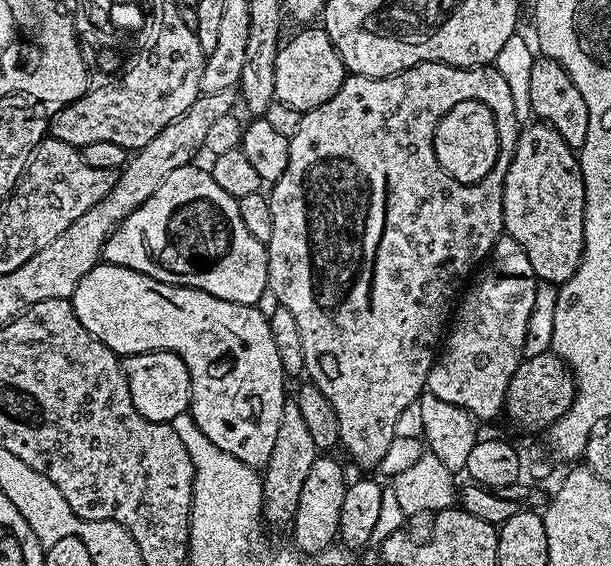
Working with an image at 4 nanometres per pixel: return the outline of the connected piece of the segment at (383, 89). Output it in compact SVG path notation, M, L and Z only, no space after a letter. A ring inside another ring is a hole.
M421 62L417 66L409 66L409 70L401 70L395 76L385 78L347 75L341 90L337 90L337 94L333 94L329 102L321 102L321 106L300 115L297 134L289 137L289 166L285 166L285 174L274 177L272 184L275 185L272 186L271 192L269 191L273 214L273 238L269 238L266 244L267 286L273 290L273 294L277 294L279 307L293 314L297 322L297 330L301 330L301 346L305 346L306 375L310 383L315 384L317 390L325 394L325 398L329 398L333 410L337 410L337 426L341 426L339 435L341 448L344 448L357 463L364 464L367 468L374 469L379 465L386 450L389 449L389 444L395 439L395 427L401 410L405 410L405 406L416 403L424 394L427 375L435 365L437 349L444 339L453 305L461 289L468 283L467 275L474 270L478 260L483 262L490 257L493 246L499 237L504 235L503 183L505 174L509 170L509 162L515 153L520 131L521 124L513 108L512 91L494 66L458 68L441 62ZM466 100L480 100L495 111L499 122L499 153L493 170L489 170L489 174L485 174L481 182L457 188L457 181L454 181L437 162L434 153L434 135L438 123L445 118L445 114L448 114L457 102ZM443 188L447 188L449 196L453 196L453 192L461 194L463 190L463 204L449 204L451 200L445 198Z

